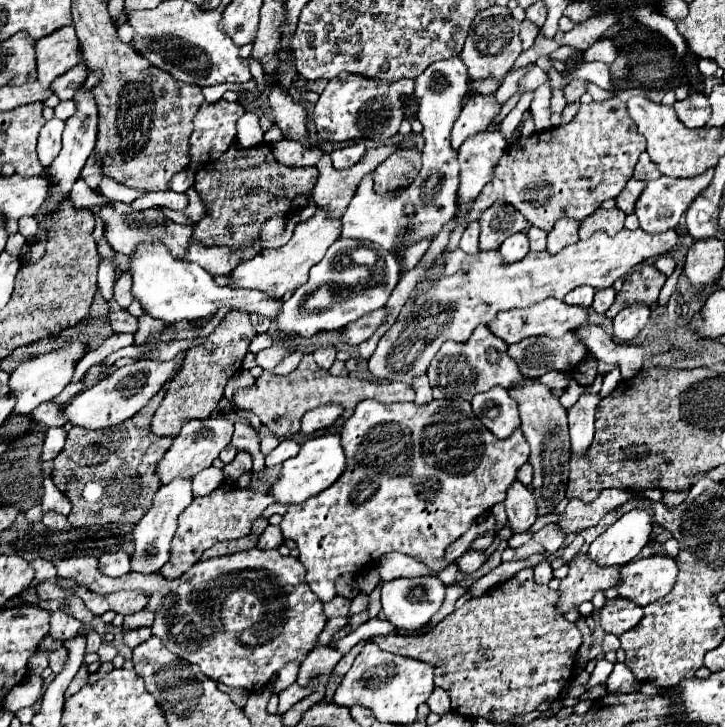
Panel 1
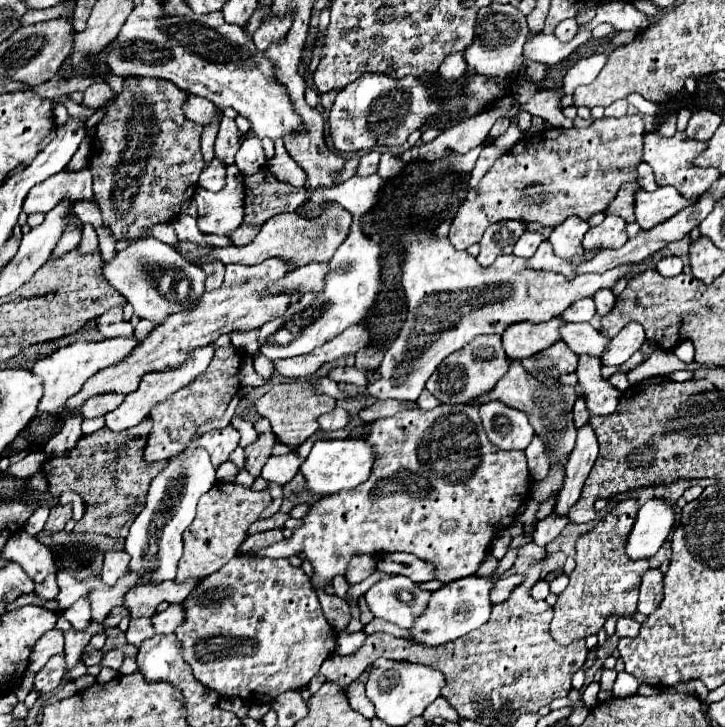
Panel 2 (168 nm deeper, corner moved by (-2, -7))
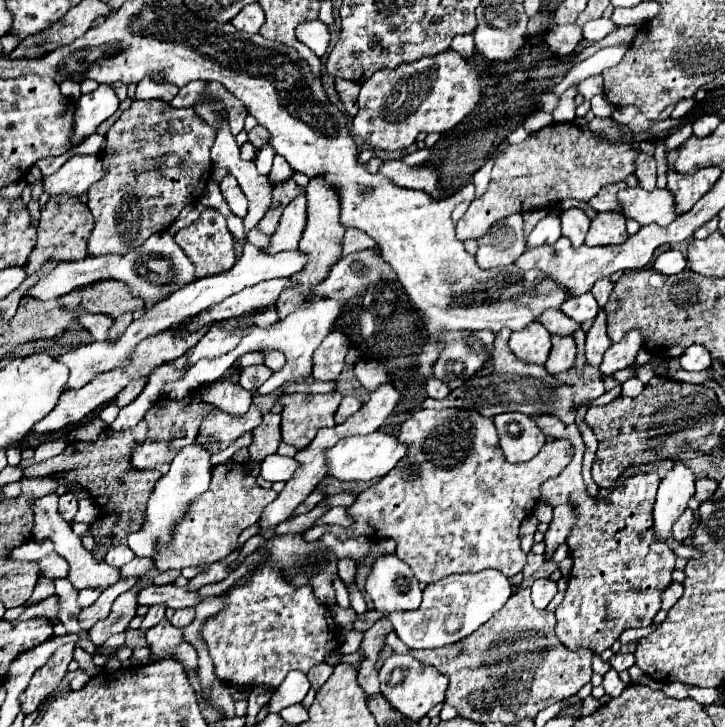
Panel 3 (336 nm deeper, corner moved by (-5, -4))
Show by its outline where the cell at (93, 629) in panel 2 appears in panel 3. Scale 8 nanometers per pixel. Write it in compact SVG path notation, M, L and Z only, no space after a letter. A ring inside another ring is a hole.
M127 577L127 579L117 581L117 585L111 585L109 589L105 589L105 591L101 593L101 597L99 597L93 605L85 607L85 609L79 613L79 625L81 625L81 629L91 629L97 621L105 619L105 617L109 615L109 611L111 611L113 601L115 601L121 593L129 591L135 583L137 583L137 577Z

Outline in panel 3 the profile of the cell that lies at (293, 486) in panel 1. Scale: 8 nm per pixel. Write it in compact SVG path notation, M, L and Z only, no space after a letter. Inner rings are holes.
M375 431L371 435L361 437L347 437L327 451L329 475L339 481L371 481L377 477L385 477L385 473L389 473L405 457L405 453L407 445L383 431Z

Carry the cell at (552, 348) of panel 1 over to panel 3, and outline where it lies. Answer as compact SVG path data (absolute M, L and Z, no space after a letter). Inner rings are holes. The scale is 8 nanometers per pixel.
M551 335L551 341L553 341L553 347L551 347L551 355L545 363L545 369L551 375L569 371L573 367L573 361L575 361L575 341L573 341L573 337L571 335L569 337Z

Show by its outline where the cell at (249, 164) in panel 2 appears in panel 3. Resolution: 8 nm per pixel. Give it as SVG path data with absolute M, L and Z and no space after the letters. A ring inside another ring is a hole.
M265 145L265 147L259 151L259 155L255 157L255 165L257 165L259 173L269 175L271 165L273 165L273 157L275 157L275 149L273 149L271 145Z

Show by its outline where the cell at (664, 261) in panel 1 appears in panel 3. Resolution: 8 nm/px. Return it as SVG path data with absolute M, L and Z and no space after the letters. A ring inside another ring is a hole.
M669 249L665 253L661 253L655 263L653 263L653 269L657 273L663 273L663 275L675 275L675 273L681 273L683 269L687 267L687 259L683 257L681 251L677 249Z

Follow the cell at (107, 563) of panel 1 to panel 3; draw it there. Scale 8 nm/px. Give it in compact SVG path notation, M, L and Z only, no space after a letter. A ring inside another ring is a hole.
M125 543L111 547L111 549L107 551L107 557L105 557L105 561L107 561L109 565L113 565L113 567L123 567L123 565L127 565L127 563L133 561L133 559L135 559L135 553L133 553Z

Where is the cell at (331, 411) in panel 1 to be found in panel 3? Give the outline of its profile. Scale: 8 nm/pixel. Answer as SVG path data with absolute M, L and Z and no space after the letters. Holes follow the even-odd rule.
M353 393L345 395L343 401L341 401L341 405L339 405L339 409L337 409L337 413L335 413L335 421L337 421L337 423L343 423L347 417L351 417L355 411L359 411L361 405L363 405L363 403L361 403Z

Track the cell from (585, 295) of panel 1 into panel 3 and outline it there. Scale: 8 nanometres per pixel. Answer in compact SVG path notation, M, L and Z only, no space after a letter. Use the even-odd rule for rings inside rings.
M583 293L579 297L573 297L573 299L567 299L563 305L561 305L561 311L571 317L573 321L577 321L579 325L585 323L585 321L591 321L595 319L597 311L599 311L599 305L595 301L595 297L591 293Z

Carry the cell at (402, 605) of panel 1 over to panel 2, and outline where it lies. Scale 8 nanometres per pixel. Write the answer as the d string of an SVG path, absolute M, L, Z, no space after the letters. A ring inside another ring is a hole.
M388 576L364 594L368 608L376 618L388 620L404 630L410 630L414 620L422 616L430 596L432 592L422 590L406 576Z

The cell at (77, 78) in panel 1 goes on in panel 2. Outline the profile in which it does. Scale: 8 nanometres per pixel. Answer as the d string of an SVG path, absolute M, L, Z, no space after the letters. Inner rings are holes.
M96 74L90 76L90 80L92 80L92 84L84 90L82 104L96 110L96 108L100 108L104 102L112 100L112 98L114 98L114 92L110 90L110 86L108 86L102 78L96 78Z

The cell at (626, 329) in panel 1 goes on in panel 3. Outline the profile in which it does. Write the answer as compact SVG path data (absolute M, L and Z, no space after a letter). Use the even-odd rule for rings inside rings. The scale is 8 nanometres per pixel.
M635 329L635 331L629 331L621 343L615 343L611 345L605 355L603 355L603 361L599 365L599 371L607 377L611 377L615 371L621 371L629 365L635 363L635 357L639 353L639 349L643 347L643 339L641 339L641 333Z

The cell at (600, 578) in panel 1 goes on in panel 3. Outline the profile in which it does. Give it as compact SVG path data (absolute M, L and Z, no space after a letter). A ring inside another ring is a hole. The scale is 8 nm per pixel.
M539 415L535 421L539 429L543 425L547 437L567 439L575 447L573 461L563 469L563 473L545 481L541 487L541 497L549 503L569 501L577 515L567 537L573 569L565 599L555 611L555 633L567 649L577 651L585 647L599 655L609 649L625 629L651 625L661 609L661 595L673 581L671 573L675 571L675 553L669 545L653 537L653 501L661 477L655 471L635 473L607 497L595 499L587 493L587 485L581 477L585 445L577 427L565 425L563 421L557 421L557 417L549 415Z

